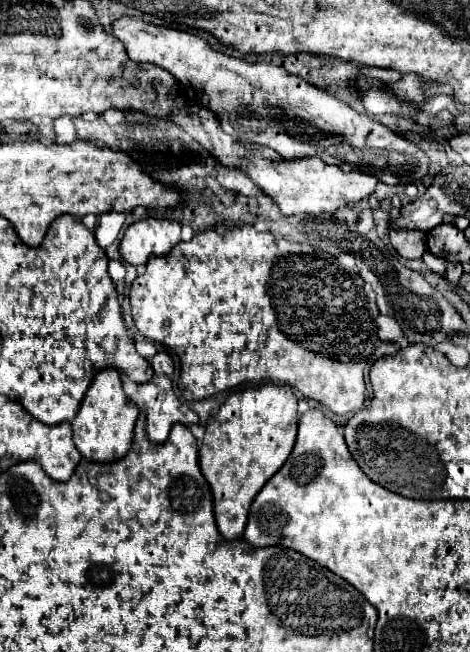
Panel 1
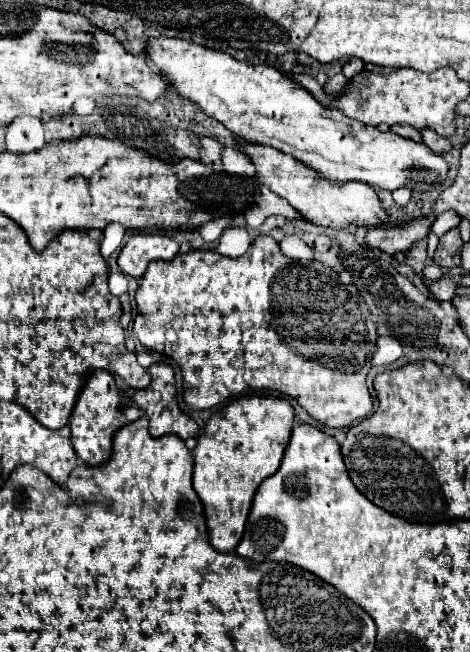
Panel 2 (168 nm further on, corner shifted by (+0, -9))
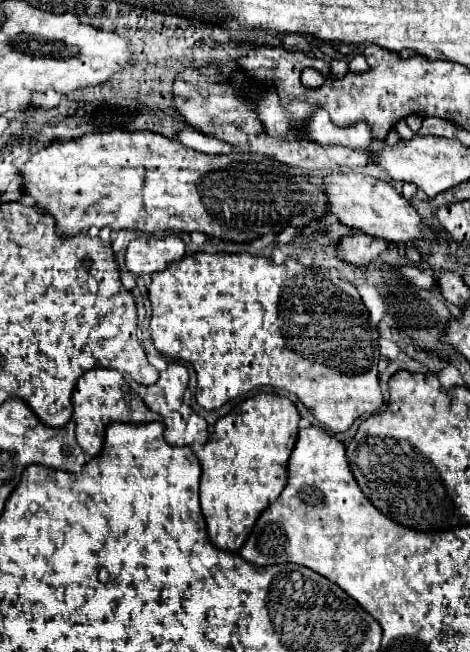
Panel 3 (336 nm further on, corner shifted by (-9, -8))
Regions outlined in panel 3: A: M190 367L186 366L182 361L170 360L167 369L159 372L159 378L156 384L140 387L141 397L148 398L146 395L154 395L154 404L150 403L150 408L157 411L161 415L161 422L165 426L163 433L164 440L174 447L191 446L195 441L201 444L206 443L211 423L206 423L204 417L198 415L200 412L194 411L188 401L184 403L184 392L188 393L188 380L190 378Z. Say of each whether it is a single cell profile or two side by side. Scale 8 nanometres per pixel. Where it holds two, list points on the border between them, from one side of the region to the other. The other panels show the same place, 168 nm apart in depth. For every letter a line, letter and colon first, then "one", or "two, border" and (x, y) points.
A: one

